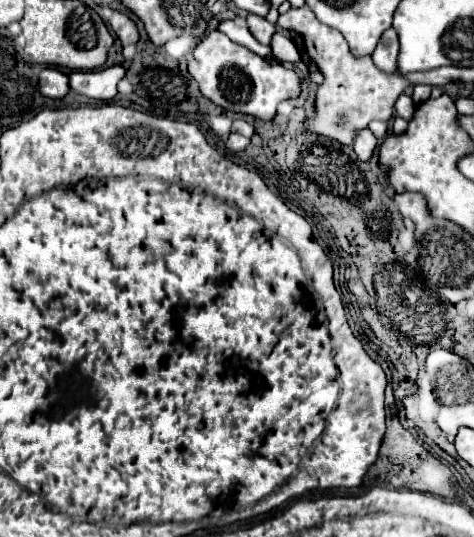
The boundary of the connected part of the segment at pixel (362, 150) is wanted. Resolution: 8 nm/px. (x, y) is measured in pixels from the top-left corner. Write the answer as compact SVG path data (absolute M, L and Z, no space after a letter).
M362 128L362 130L356 134L354 144L352 144L356 156L358 156L360 160L364 160L364 162L372 156L372 152L376 150L376 146L378 146L378 140L374 138L374 134L370 134L368 128Z

